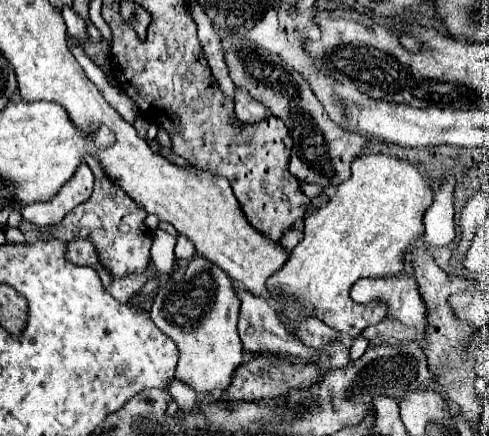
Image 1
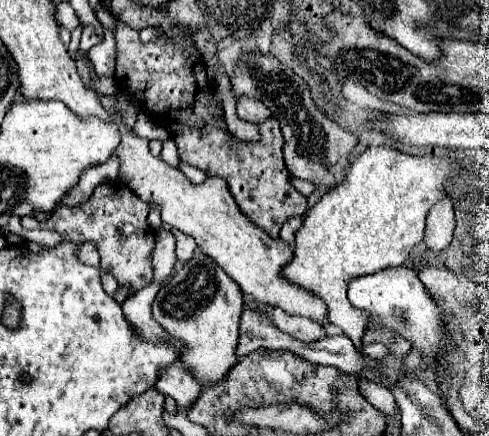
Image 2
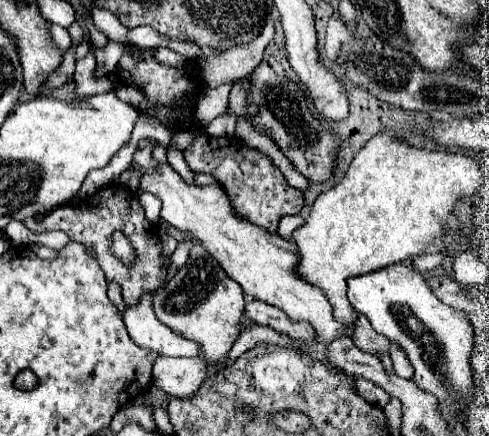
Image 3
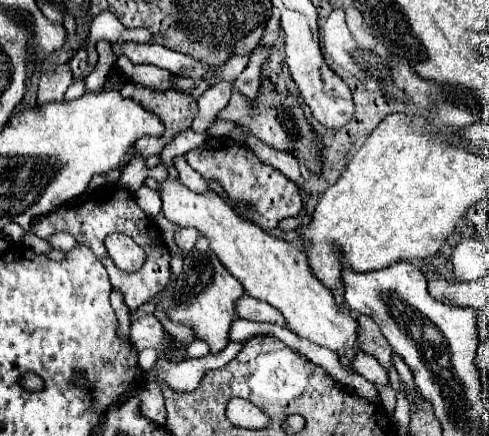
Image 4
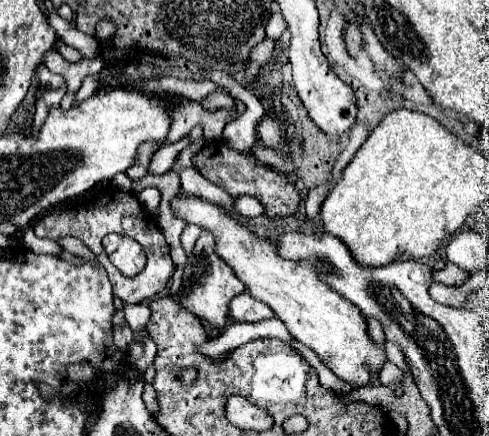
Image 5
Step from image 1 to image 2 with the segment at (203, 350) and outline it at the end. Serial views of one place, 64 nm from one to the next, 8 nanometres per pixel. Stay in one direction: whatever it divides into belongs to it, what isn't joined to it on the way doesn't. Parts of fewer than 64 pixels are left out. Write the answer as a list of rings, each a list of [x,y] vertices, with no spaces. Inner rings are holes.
[[[198,248],[194,258],[162,286],[152,304],[152,318],[176,340],[184,344],[180,360],[204,388],[218,384],[238,362],[238,324],[242,314],[242,292],[222,268]]]

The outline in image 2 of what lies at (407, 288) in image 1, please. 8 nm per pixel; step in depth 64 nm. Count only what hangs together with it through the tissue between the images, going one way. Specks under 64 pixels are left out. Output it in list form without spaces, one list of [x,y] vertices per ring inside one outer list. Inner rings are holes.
[[[402,266],[402,268],[388,268],[378,274],[354,278],[350,284],[350,298],[352,298],[350,302],[356,308],[370,312],[372,328],[390,328],[402,334],[406,340],[410,340],[412,346],[420,350],[426,362],[426,370],[432,372],[430,376],[426,376],[426,380],[434,378],[436,358],[440,356],[442,346],[448,342],[448,336],[444,332],[444,322],[442,322],[444,312],[430,298],[430,294],[426,292],[424,284],[418,280],[418,274],[414,270],[408,270]]]

